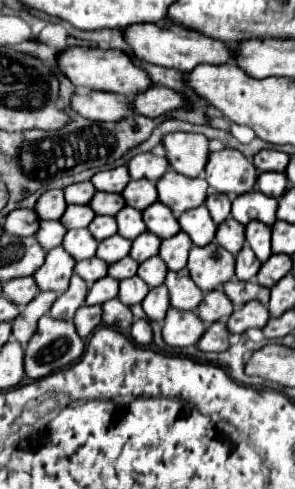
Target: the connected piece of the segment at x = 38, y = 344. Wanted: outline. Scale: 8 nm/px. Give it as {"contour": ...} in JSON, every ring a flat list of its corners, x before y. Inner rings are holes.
{"contour":[[41,317,35,335,25,347,25,375,29,379,41,379,55,373,75,359,85,349,83,339,77,335,73,321,59,321]]}

